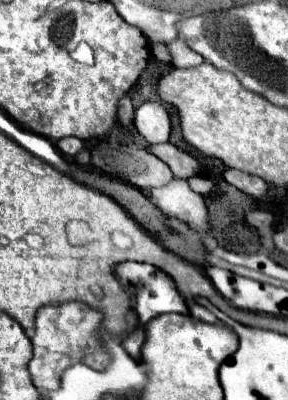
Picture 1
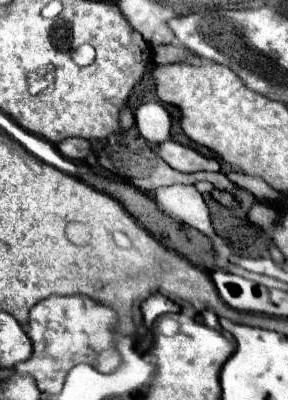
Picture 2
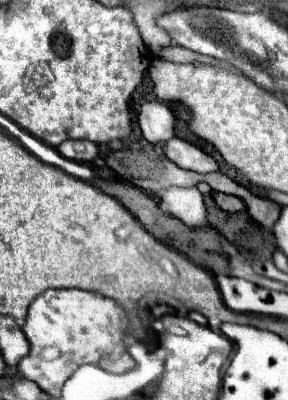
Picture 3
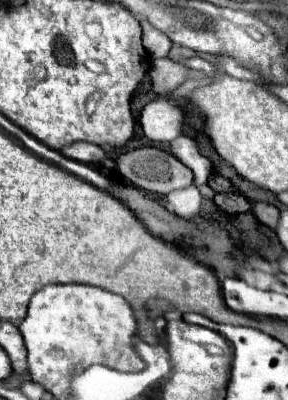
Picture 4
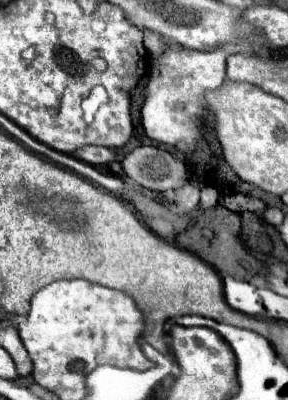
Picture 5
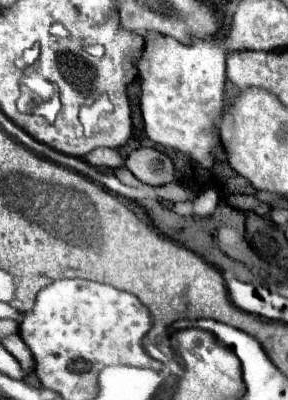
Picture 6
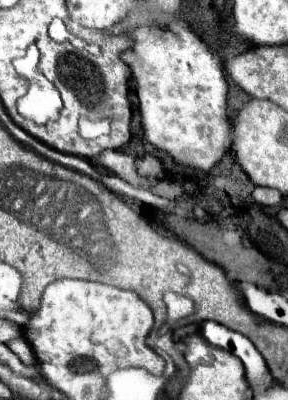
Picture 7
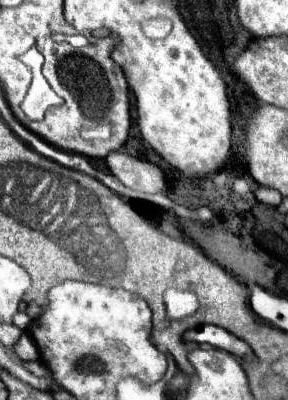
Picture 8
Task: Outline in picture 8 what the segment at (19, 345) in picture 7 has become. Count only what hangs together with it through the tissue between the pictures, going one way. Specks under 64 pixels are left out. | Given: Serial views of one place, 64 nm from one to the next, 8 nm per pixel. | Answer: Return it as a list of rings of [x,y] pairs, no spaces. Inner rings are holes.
[[[22,334],[22,338],[14,344],[14,352],[24,360],[24,362],[32,362],[32,360],[38,360],[40,354],[38,354],[38,348],[36,344],[32,342],[32,338],[28,334]]]

